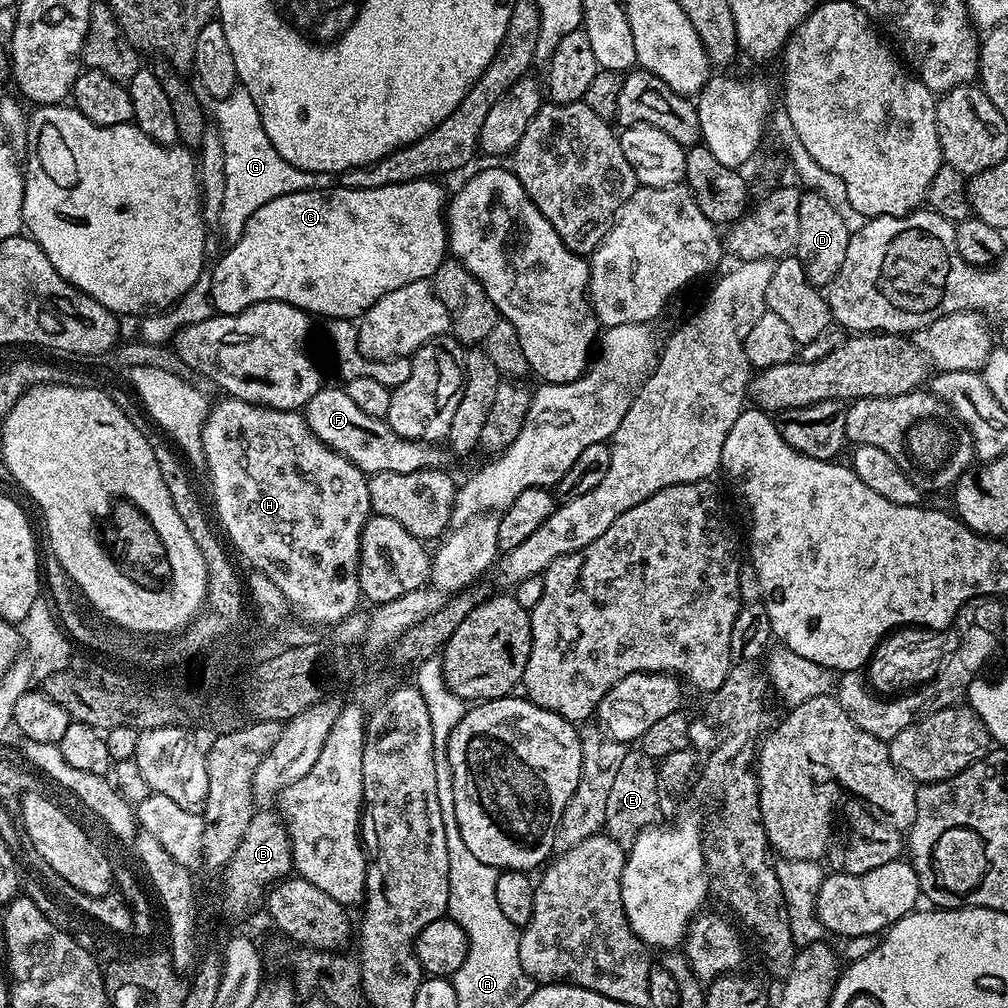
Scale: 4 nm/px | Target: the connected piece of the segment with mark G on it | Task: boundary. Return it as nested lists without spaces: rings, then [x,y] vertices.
[[[237,86],[225,100],[215,101],[214,107],[216,107],[214,128],[219,132],[222,149],[225,150],[226,174],[226,194],[223,195],[219,231],[225,241],[228,239],[228,242],[235,242],[242,234],[248,219],[254,214],[254,210],[258,210],[258,206],[266,206],[266,202],[270,202],[282,194],[305,191],[306,174],[301,168],[295,168],[290,162],[286,162],[286,158],[282,158],[282,154],[278,154],[278,150],[274,150],[270,138],[266,138],[266,130],[262,126],[258,106],[254,106],[254,98],[250,98],[250,94],[244,87]]]

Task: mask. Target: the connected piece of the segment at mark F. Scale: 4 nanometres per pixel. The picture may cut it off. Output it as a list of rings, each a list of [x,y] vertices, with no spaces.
[[[340,386],[320,388],[318,394],[314,394],[314,398],[310,398],[310,402],[304,405],[302,415],[312,433],[326,447],[333,448],[342,458],[346,458],[366,474],[374,472],[410,474],[420,472],[424,468],[443,469],[444,463],[448,460],[449,453],[443,447],[440,449],[440,446],[432,442],[406,440],[394,434],[387,419],[370,418],[355,405],[350,394],[346,394]]]

